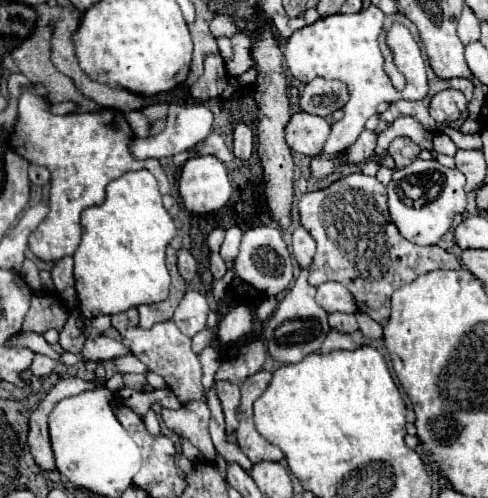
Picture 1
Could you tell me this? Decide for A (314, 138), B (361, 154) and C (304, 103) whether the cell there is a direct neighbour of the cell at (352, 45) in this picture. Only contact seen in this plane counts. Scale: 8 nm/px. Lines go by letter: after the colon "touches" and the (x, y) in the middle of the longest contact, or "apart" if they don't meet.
A: touches (326, 140)
B: touches (351, 145)
C: touches (334, 79)

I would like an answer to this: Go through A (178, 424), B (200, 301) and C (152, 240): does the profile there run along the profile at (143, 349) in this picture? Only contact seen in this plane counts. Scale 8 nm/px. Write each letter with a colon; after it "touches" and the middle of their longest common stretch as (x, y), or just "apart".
A: touches (194, 400)
B: touches (179, 329)
C: touches (123, 311)

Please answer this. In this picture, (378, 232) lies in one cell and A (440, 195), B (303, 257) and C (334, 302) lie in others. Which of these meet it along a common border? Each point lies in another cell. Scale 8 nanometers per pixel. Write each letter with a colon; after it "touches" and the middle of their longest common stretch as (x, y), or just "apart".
A: touches (397, 227)
B: touches (314, 243)
C: touches (345, 286)

